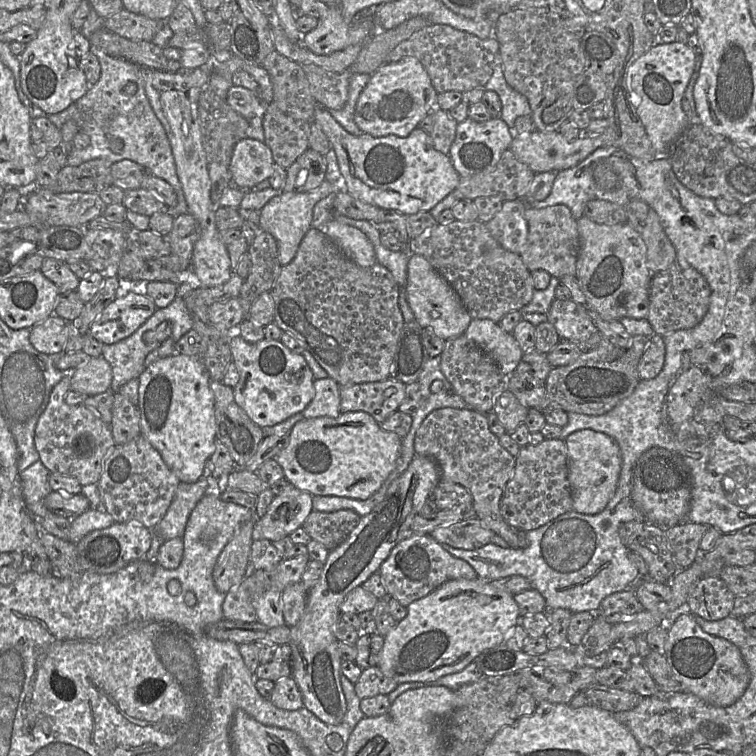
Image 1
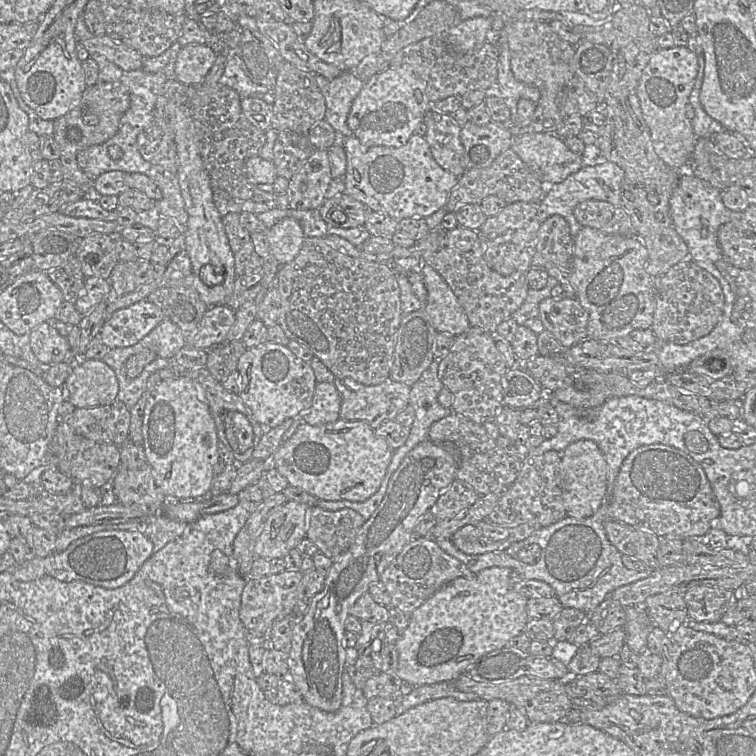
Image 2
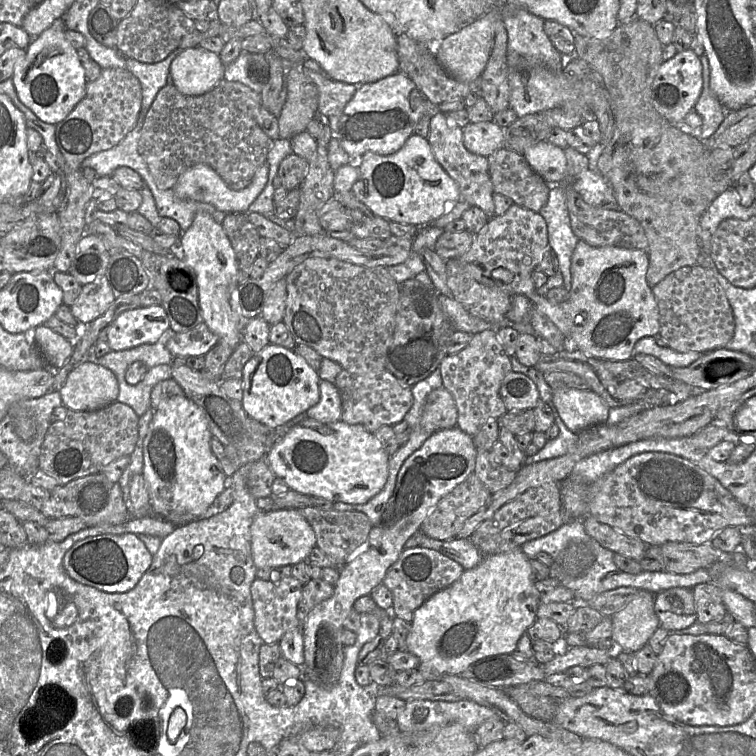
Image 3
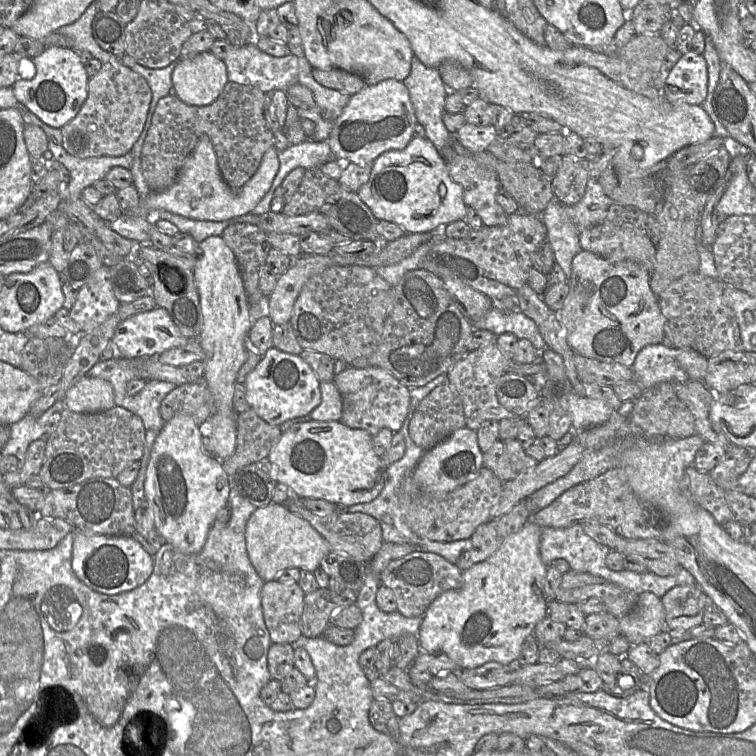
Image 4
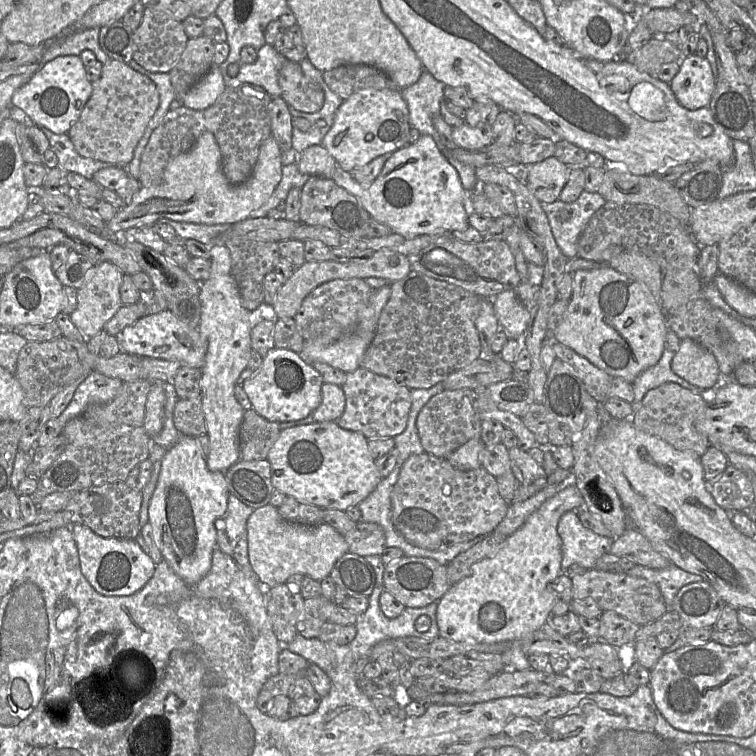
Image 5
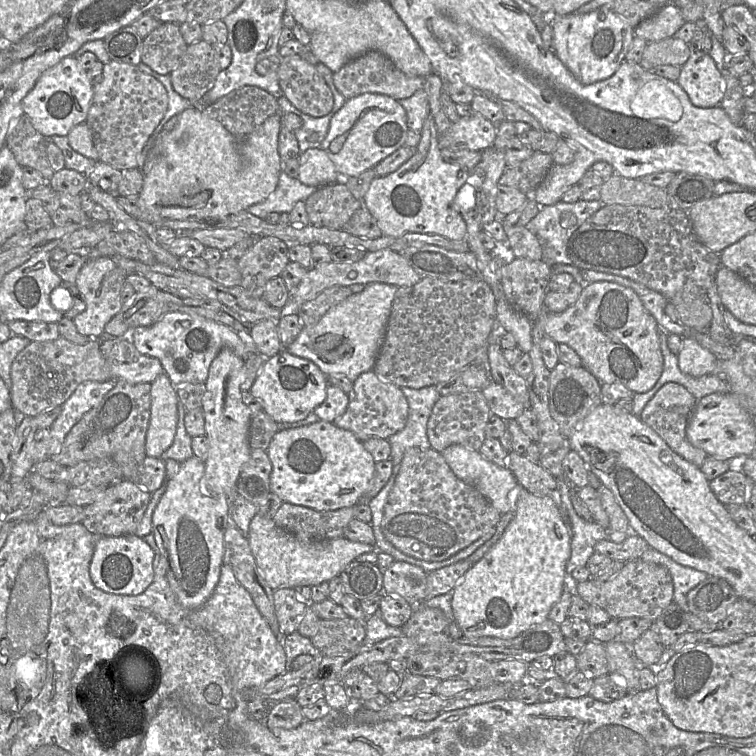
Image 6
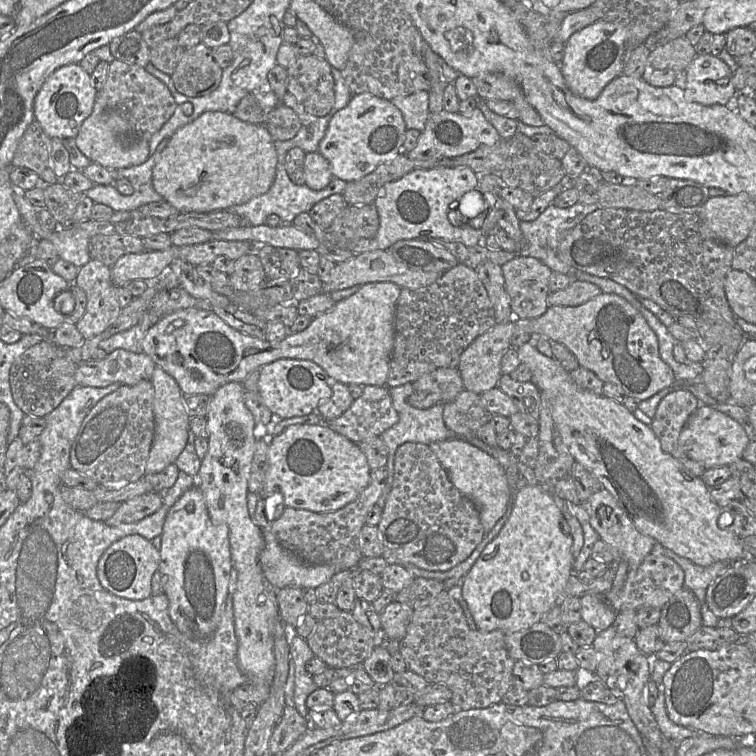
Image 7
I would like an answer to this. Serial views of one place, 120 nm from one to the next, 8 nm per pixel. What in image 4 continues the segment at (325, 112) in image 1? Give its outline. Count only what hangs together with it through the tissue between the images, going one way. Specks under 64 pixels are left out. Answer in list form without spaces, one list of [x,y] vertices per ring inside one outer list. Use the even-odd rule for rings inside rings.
[[[426,137],[412,138],[403,150],[387,151],[376,158],[372,162],[369,180],[359,188],[357,194],[378,221],[393,222],[406,233],[430,232],[440,225],[464,220],[466,216],[467,206],[463,202],[461,186],[451,179],[444,158]]]

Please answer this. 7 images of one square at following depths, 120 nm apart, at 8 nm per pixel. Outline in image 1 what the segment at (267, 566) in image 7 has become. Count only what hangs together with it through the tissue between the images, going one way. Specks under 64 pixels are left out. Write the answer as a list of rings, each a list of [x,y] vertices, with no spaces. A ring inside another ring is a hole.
[[[289,482],[282,493],[274,497],[266,514],[255,519],[253,540],[267,539],[274,542],[290,535],[303,525],[312,511],[312,495]]]

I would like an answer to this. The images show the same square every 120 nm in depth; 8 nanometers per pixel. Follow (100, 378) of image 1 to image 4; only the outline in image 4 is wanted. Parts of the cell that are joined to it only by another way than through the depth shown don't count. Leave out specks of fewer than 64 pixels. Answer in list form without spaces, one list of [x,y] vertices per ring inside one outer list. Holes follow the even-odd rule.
[[[84,376],[64,396],[64,408],[76,413],[98,413],[115,406],[114,390],[106,380]]]

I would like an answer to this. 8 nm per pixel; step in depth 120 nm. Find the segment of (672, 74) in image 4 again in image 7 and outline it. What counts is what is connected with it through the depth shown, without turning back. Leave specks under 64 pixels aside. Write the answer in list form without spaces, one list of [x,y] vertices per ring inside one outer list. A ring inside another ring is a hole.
[[[697,54],[684,72],[685,93],[691,101],[701,105],[727,105],[739,93],[733,83],[733,74],[733,71],[719,56]]]

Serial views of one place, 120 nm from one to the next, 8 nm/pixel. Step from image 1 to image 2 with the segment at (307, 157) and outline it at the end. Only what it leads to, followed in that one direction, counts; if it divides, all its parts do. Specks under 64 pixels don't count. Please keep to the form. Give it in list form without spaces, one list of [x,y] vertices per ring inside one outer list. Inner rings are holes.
[[[314,150],[302,168],[289,180],[286,194],[289,208],[293,210],[319,209],[326,200],[326,192],[332,180],[327,150]]]

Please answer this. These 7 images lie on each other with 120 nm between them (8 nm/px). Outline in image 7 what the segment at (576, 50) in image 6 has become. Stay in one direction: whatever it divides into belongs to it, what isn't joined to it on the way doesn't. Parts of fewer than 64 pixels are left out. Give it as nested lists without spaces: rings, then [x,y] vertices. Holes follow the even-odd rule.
[[[598,20],[575,32],[564,44],[560,63],[569,90],[584,99],[597,99],[610,81],[623,74],[635,47],[627,29],[616,23]]]

